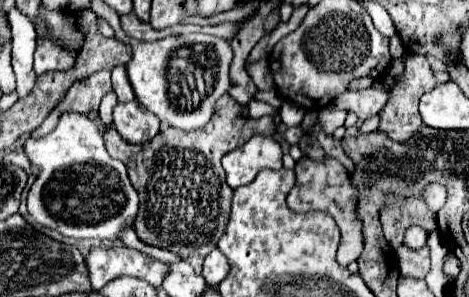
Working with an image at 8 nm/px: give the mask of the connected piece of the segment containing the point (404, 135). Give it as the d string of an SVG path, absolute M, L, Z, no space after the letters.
M407 53L403 57L403 61L405 61L405 73L401 75L403 83L399 83L399 85L395 85L391 89L391 99L379 113L379 119L381 119L379 121L379 131L389 135L389 139L395 139L395 141L401 141L401 143L413 139L421 131L421 117L419 117L419 109L417 109L419 107L419 99L421 99L423 93L431 91L437 85L435 75L433 75L425 55Z

